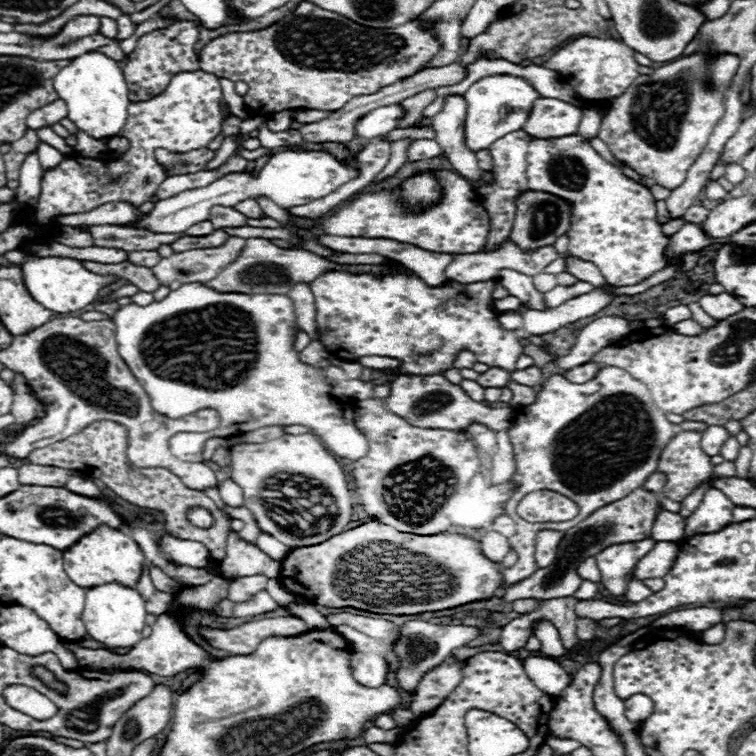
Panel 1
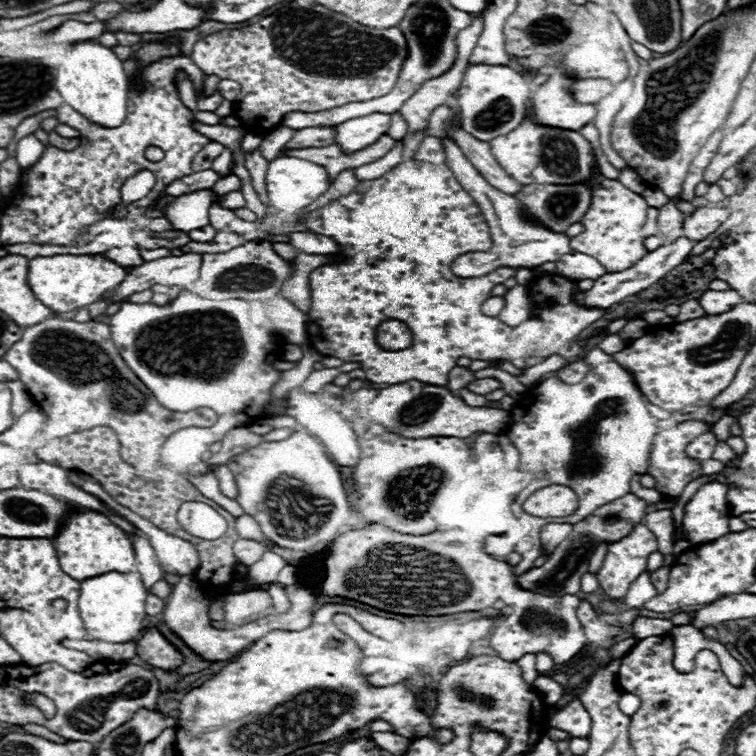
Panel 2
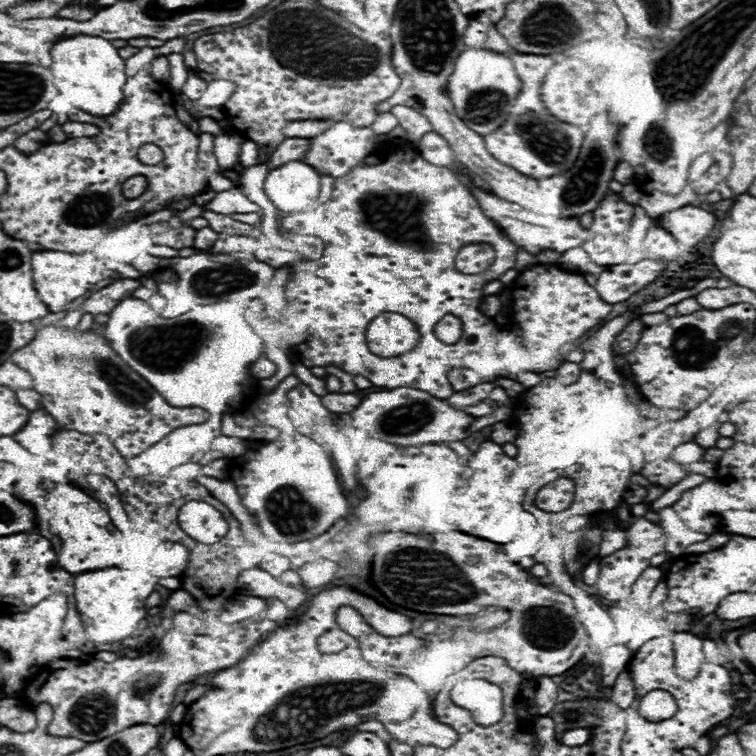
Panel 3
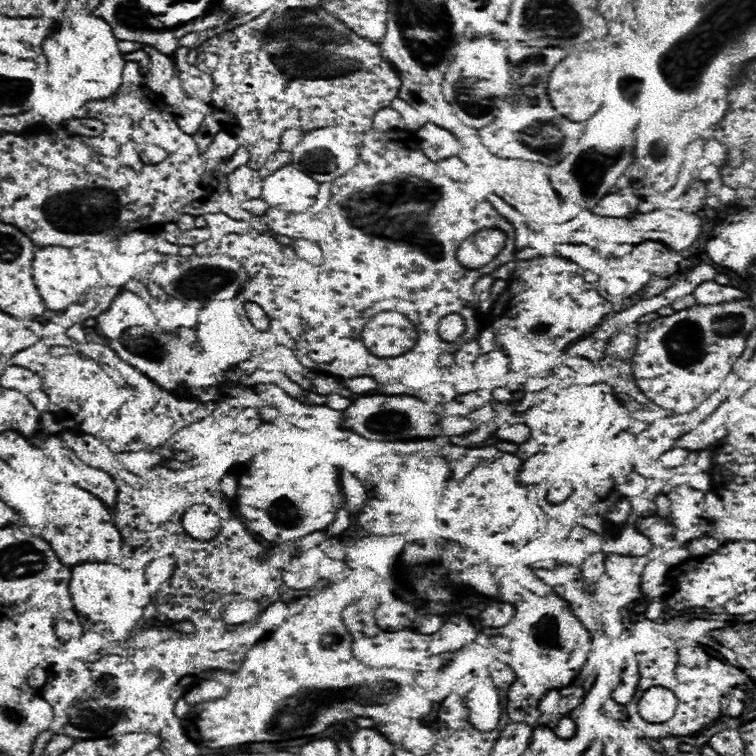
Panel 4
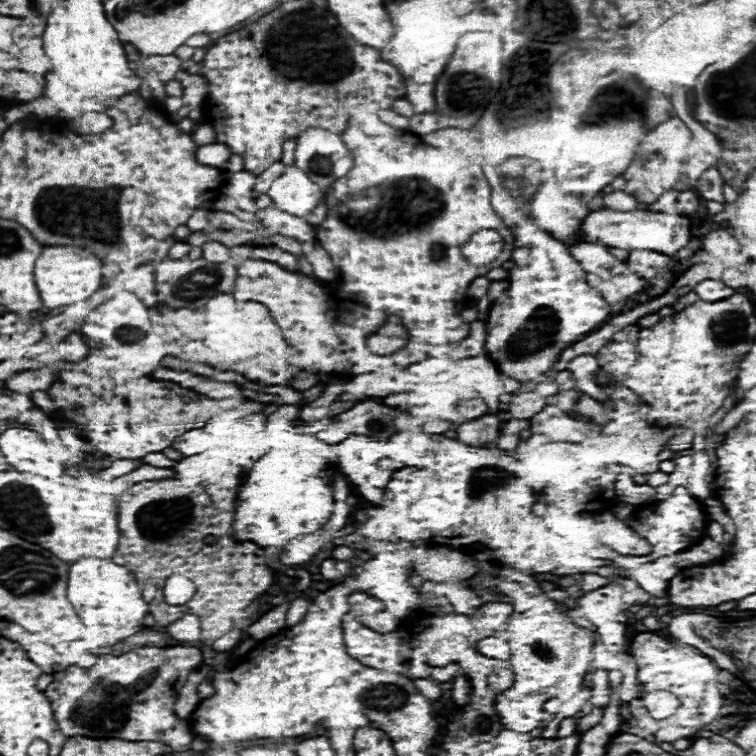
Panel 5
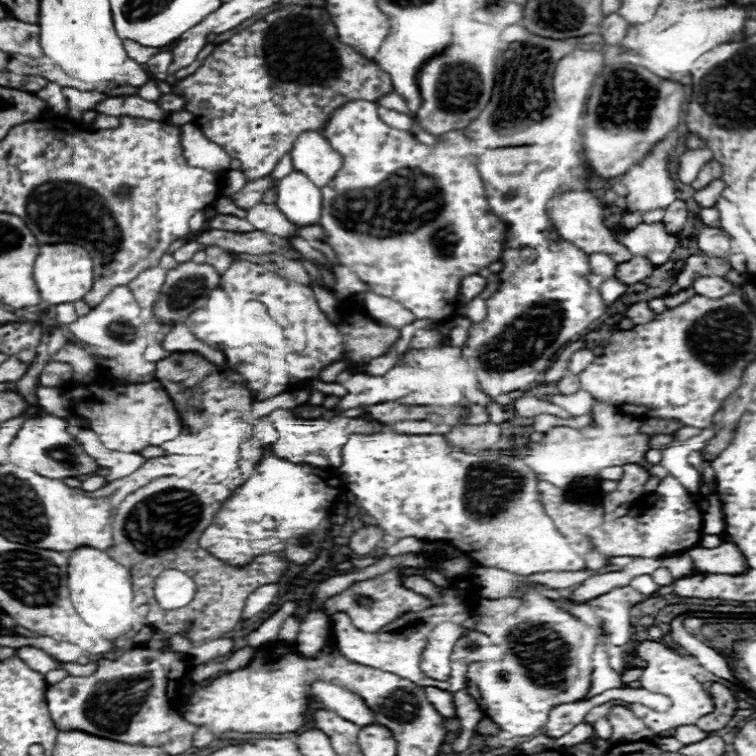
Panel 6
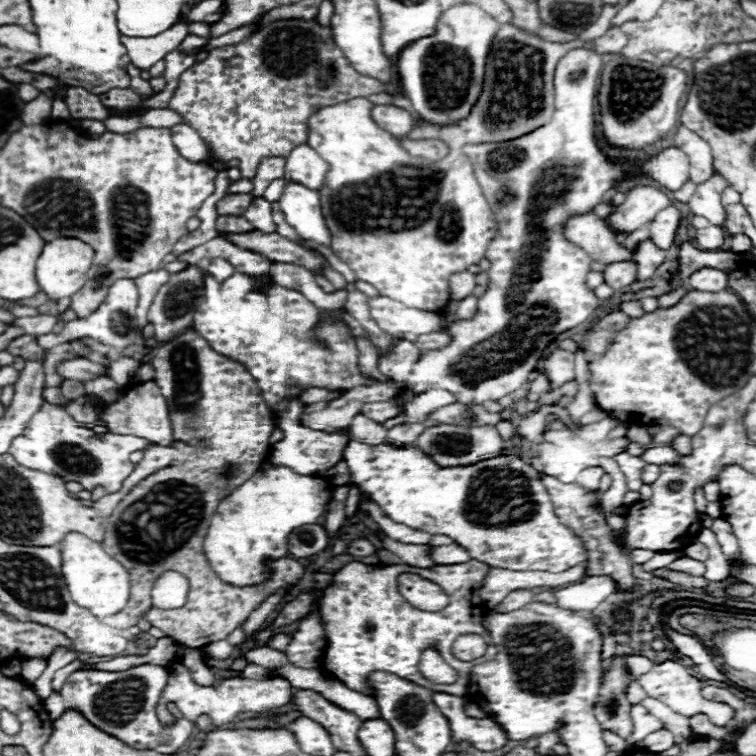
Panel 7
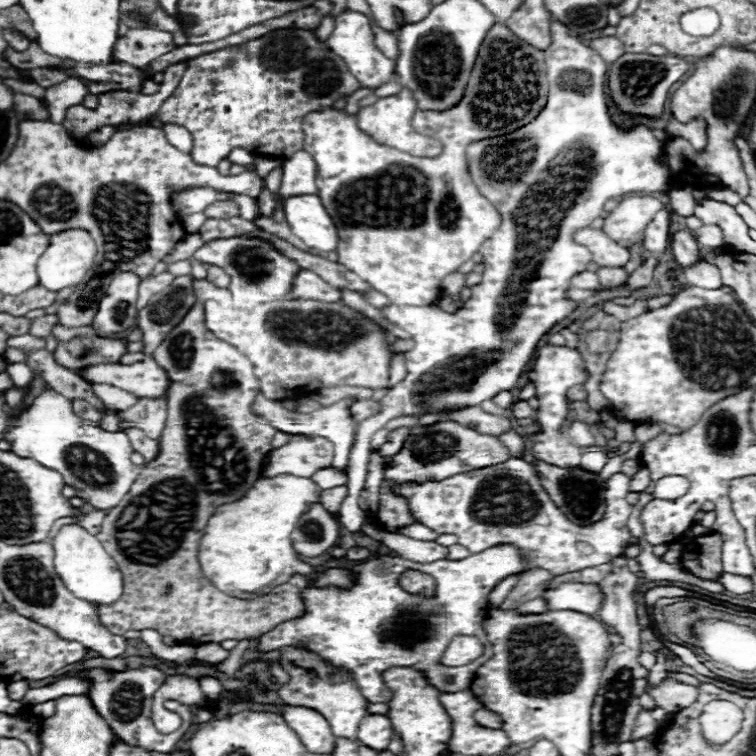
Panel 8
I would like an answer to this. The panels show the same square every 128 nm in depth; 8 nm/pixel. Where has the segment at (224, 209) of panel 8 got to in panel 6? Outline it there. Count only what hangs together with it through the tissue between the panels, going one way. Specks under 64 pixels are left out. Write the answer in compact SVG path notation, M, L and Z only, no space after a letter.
M264 176L264 178L260 178L260 180L248 182L240 192L236 192L236 194L230 196L230 198L234 200L234 204L236 204L238 208L248 210L248 208L256 206L256 204L260 202L260 198L262 198L270 188L274 188L274 184L276 184L276 182L274 182L270 176Z

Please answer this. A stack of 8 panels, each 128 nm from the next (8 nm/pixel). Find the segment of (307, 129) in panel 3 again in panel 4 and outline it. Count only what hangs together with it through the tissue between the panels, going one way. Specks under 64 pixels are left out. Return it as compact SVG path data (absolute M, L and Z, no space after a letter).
M292 128L286 130L282 140L280 140L280 150L292 150L292 148L296 148L302 142L304 134L306 132L302 132L302 130L292 130Z

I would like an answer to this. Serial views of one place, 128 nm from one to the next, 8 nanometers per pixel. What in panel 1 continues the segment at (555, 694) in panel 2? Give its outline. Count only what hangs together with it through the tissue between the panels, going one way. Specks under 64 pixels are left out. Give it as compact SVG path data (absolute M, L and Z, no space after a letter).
M540 652L524 658L524 670L544 692L562 692L570 684L570 676L560 666L558 658L550 658Z

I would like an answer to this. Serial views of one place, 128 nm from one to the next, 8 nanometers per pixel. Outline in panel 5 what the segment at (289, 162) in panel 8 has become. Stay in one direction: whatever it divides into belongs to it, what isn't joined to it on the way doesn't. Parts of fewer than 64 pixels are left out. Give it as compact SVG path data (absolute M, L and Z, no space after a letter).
M310 128L296 138L294 164L310 174L316 184L328 188L350 172L352 154L340 134L332 134L324 128Z

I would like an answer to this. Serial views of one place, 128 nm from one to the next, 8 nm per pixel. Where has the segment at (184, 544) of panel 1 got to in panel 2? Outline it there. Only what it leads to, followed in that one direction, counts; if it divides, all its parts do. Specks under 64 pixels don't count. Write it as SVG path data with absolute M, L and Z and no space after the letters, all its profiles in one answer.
M138 514L128 516L126 520L134 524L150 540L154 554L158 558L158 564L162 566L164 572L182 576L182 574L194 574L198 570L200 558L198 558L198 550L194 548L194 544L156 528L154 524L150 524Z

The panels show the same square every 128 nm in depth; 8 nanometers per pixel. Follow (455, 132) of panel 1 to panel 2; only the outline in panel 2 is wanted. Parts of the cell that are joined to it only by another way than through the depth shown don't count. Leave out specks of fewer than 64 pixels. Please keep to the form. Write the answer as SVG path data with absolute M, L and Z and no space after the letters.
M442 138L442 144L444 144L444 152L448 156L446 166L454 172L456 180L460 180L462 188L470 192L470 196L476 200L476 204L480 204L480 210L484 212L484 218L486 218L486 222L490 226L490 234L492 234L492 248L490 250L472 252L470 258L456 258L454 264L450 264L450 268L456 276L478 278L478 276L490 274L496 268L534 270L546 262L556 262L556 260L560 260L560 256L564 256L564 252L570 252L570 238L566 234L554 234L554 232L548 232L546 228L540 228L540 226L524 220L524 216L520 212L520 200L492 188L480 176L480 172L472 166L472 162L464 156L460 146L452 138Z

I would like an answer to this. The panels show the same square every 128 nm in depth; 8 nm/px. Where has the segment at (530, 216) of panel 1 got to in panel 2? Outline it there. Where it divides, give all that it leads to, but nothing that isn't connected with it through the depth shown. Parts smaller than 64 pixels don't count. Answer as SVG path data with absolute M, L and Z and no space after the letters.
M530 184L514 194L522 208L530 208L536 224L552 232L564 232L574 222L580 222L590 206L592 192L584 184L556 186L556 184Z

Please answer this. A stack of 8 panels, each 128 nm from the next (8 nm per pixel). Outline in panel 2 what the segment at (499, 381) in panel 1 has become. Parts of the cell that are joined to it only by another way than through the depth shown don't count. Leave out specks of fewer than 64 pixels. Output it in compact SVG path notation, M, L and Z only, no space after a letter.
M482 378L482 380L474 380L468 384L468 388L476 394L488 394L492 390L498 390L500 388L500 382L494 380L494 378Z

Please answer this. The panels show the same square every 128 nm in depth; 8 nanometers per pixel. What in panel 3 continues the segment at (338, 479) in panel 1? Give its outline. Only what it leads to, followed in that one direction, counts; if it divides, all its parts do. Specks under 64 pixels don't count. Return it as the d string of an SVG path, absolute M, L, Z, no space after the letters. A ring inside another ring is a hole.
M294 430L284 432L274 442L258 446L256 450L242 456L242 464L232 474L232 482L240 494L242 504L254 516L258 528L264 532L268 530L268 534L272 532L282 534L282 542L302 542L302 540L312 540L316 536L322 536L336 524L336 520L346 518L350 512L350 504L344 496L344 490L340 488L334 464L324 452L324 448L312 438L306 438ZM282 486L296 488L298 494L302 496L302 502L308 502L310 508L316 512L316 518L294 520L290 512L286 522L274 522L268 510L268 496Z

